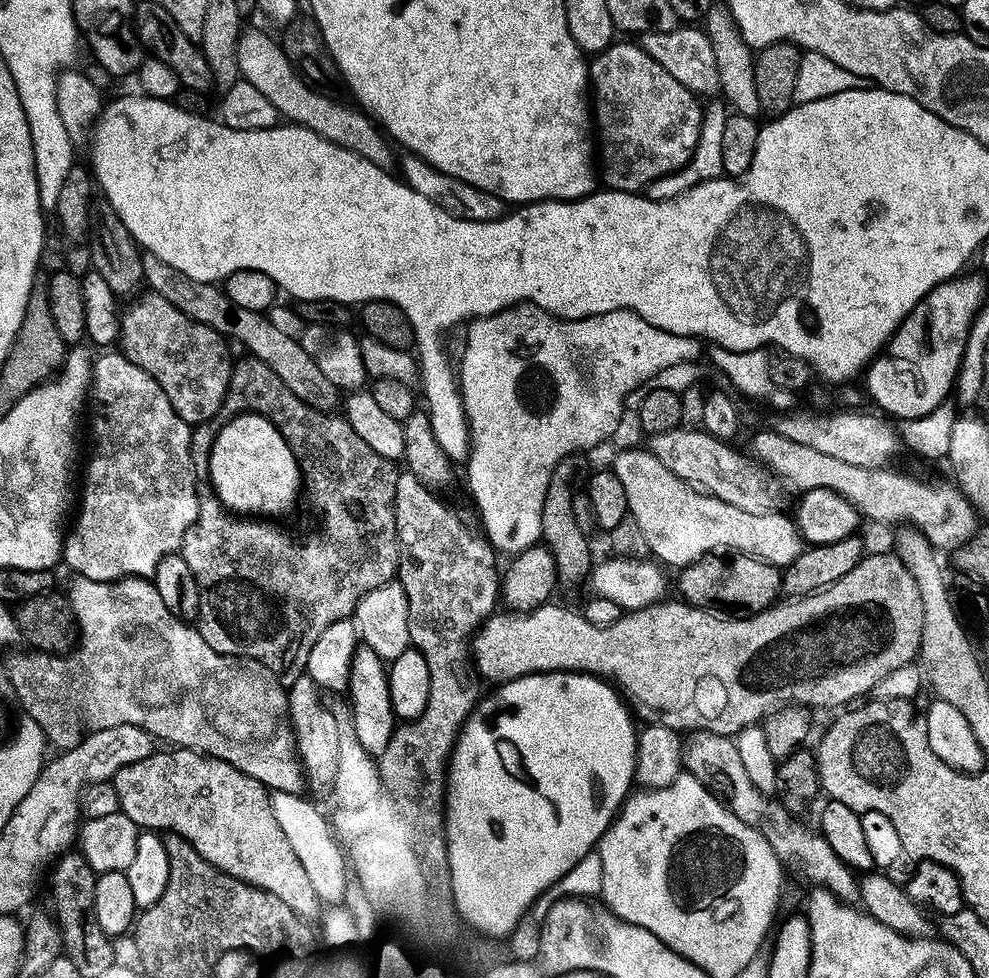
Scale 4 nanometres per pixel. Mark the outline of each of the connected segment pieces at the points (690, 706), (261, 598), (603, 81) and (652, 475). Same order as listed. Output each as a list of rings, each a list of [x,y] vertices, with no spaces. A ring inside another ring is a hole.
[[[891,551],[888,552],[876,552],[873,556],[872,553],[865,554],[858,566],[854,566],[854,574],[858,574],[860,580],[872,580],[872,588],[876,590],[876,594],[888,592],[886,598],[888,602],[892,600],[890,610],[896,628],[892,648],[888,648],[888,652],[884,652],[882,656],[874,656],[870,664],[848,670],[850,676],[838,672],[838,676],[834,678],[822,678],[802,684],[802,688],[792,688],[790,694],[788,688],[772,688],[766,692],[744,688],[744,678],[740,678],[742,674],[738,674],[738,644],[728,644],[728,630],[744,630],[740,614],[724,615],[716,610],[695,607],[679,599],[669,599],[667,602],[625,611],[610,626],[594,626],[594,622],[585,618],[583,611],[576,609],[575,612],[572,608],[563,608],[562,605],[556,604],[557,602],[546,603],[533,612],[515,613],[511,610],[500,610],[480,625],[479,632],[471,641],[474,667],[485,681],[488,679],[496,680],[495,682],[517,680],[519,676],[530,676],[533,672],[587,672],[589,676],[598,676],[615,685],[626,697],[631,711],[641,721],[644,719],[648,724],[664,724],[677,730],[688,728],[689,733],[713,732],[735,737],[743,728],[749,728],[751,724],[760,724],[765,716],[770,716],[785,706],[811,706],[816,709],[832,708],[835,704],[851,705],[867,697],[867,692],[871,689],[873,691],[880,681],[886,678],[886,674],[898,670],[898,666],[913,663],[920,652],[924,603],[916,580],[904,561]]]
[[[237,359],[232,365],[228,393],[224,395],[223,415],[231,418],[258,410],[259,415],[265,416],[280,431],[300,467],[306,500],[308,496],[308,504],[324,528],[308,532],[305,536],[295,536],[279,528],[276,525],[279,523],[234,518],[233,513],[222,510],[219,503],[204,502],[198,510],[198,518],[194,518],[186,530],[178,552],[200,586],[198,631],[202,639],[215,652],[257,660],[268,671],[275,672],[281,681],[291,682],[307,669],[310,650],[314,650],[314,642],[318,642],[326,626],[349,619],[356,611],[357,602],[366,593],[390,582],[399,573],[400,543],[394,514],[398,468],[393,461],[368,446],[343,415],[320,412],[302,402],[302,398],[287,388],[282,378],[266,366],[266,362],[247,359]]]
[[[613,42],[608,47],[603,48],[602,51],[595,53],[588,64],[588,79],[590,81],[590,104],[594,109],[594,136],[598,141],[598,168],[602,173],[603,183],[605,180],[608,183],[605,185],[609,189],[617,192],[639,193],[644,190],[647,184],[650,186],[663,178],[669,177],[688,163],[700,137],[700,124],[704,121],[702,104],[699,104],[701,101],[698,99],[697,93],[692,92],[686,86],[682,86],[682,82],[678,82],[678,78],[674,78],[674,74],[662,70],[662,66],[658,66],[658,62],[654,62],[654,58],[650,58],[650,54],[646,54],[646,50],[642,50],[639,43],[619,44],[619,42]]]
[[[628,448],[618,453],[614,471],[618,482],[622,482],[626,489],[631,519],[638,522],[638,530],[642,530],[648,552],[661,565],[692,564],[700,559],[702,553],[728,550],[724,548],[747,552],[750,556],[777,566],[787,566],[794,562],[794,558],[798,558],[802,551],[802,537],[791,515],[752,512],[748,508],[727,504],[714,494],[692,487],[674,475],[662,462],[658,462],[651,452],[640,448]]]

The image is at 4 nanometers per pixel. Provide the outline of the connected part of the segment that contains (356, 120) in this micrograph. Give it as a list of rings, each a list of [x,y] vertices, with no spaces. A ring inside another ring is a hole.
[[[245,27],[236,42],[236,61],[241,77],[250,82],[250,86],[257,88],[269,102],[274,102],[285,121],[302,124],[322,138],[349,148],[354,154],[374,162],[380,168],[388,168],[391,160],[393,163],[394,154],[392,158],[392,152],[388,149],[389,141],[381,129],[359,107],[347,108],[336,100],[327,100],[320,93],[323,91],[309,84],[307,79],[293,68],[277,37],[275,40],[274,37],[267,36],[260,28]]]

